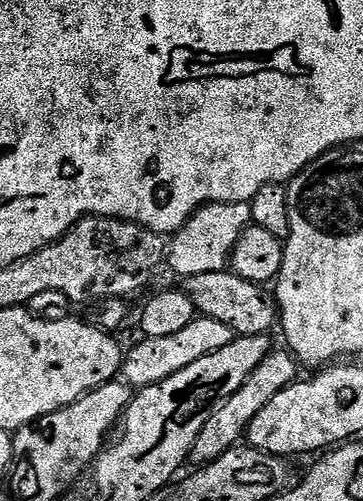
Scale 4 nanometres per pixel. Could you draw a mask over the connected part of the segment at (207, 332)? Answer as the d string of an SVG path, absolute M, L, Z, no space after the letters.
M198 317L191 321L191 325L187 325L187 329L174 333L171 337L142 338L141 343L135 344L130 351L128 348L121 360L120 378L133 389L150 387L187 369L187 365L199 361L199 357L207 357L207 353L215 353L218 349L223 349L223 345L231 345L234 338L233 330L227 325L214 319Z

